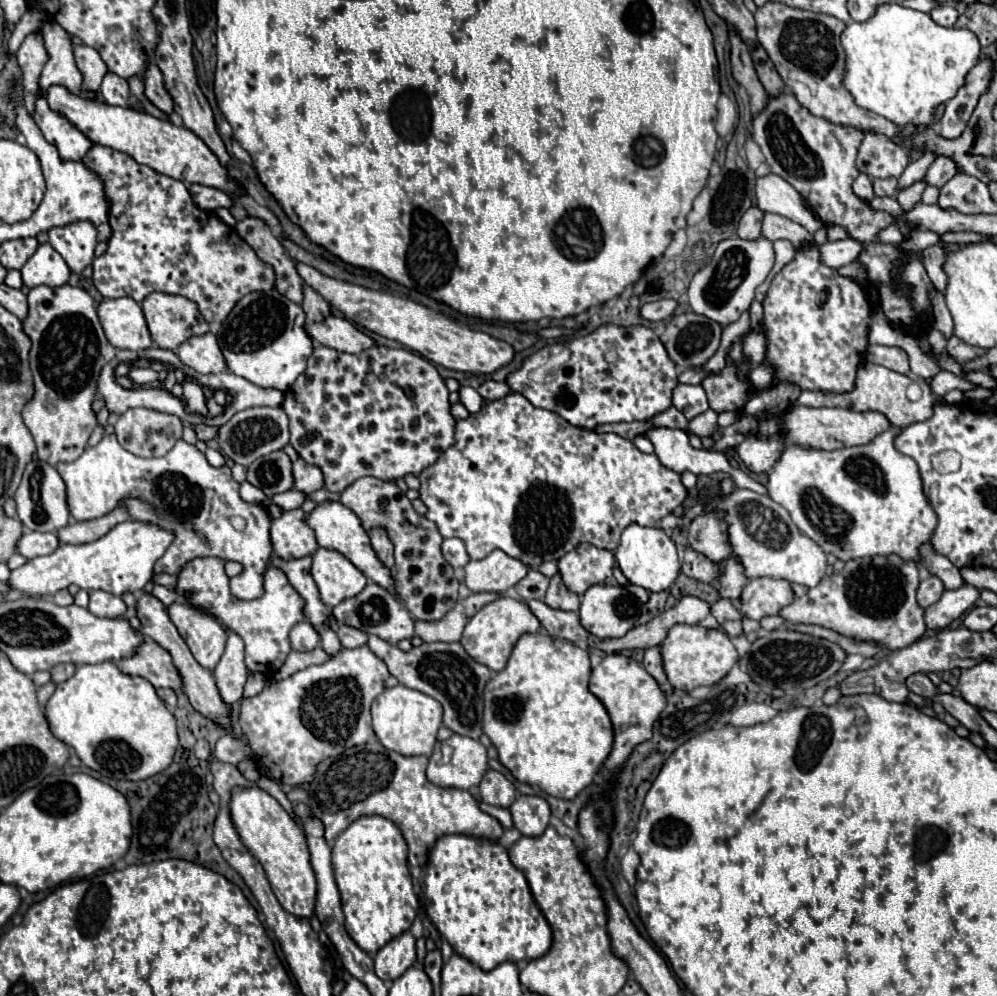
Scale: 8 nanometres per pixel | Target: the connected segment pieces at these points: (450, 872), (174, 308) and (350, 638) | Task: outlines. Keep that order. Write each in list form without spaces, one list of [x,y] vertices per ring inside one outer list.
[[[463,834],[439,838],[431,848],[429,864],[422,872],[420,883],[424,897],[427,898],[427,916],[437,926],[439,934],[453,946],[459,956],[465,956],[485,972],[493,970],[501,962],[529,962],[541,958],[551,948],[551,928],[535,904],[523,872],[511,864],[507,850],[497,842],[477,840]]]
[[[151,292],[141,302],[141,306],[143,306],[143,314],[147,320],[151,338],[159,348],[177,350],[191,336],[203,336],[205,332],[209,332],[209,322],[197,312],[197,304],[193,304],[191,300],[185,300],[183,296],[169,296],[165,292]]]
[[[347,624],[339,626],[337,636],[339,636],[343,648],[359,648],[359,646],[367,644],[367,634],[357,630],[357,628],[353,628],[353,626],[347,626]]]

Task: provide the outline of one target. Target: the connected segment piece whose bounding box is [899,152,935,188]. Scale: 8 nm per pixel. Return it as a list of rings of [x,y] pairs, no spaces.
[[[925,152],[921,158],[917,158],[915,162],[911,162],[905,172],[899,178],[899,188],[905,188],[909,184],[913,184],[915,180],[921,180],[925,176],[925,172],[929,170],[929,164],[935,160],[933,152]]]

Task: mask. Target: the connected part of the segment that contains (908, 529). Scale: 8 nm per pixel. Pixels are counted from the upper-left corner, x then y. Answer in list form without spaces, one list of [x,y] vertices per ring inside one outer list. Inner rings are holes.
[[[891,428],[875,436],[871,444],[831,452],[789,444],[769,472],[769,496],[787,508],[803,534],[843,562],[877,554],[897,554],[919,562],[919,546],[931,540],[937,516],[923,494],[915,460],[893,446],[897,434],[899,428]],[[825,502],[841,510],[825,510]]]

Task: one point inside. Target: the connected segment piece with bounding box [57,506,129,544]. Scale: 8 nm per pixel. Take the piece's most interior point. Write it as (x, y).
(77, 532)

